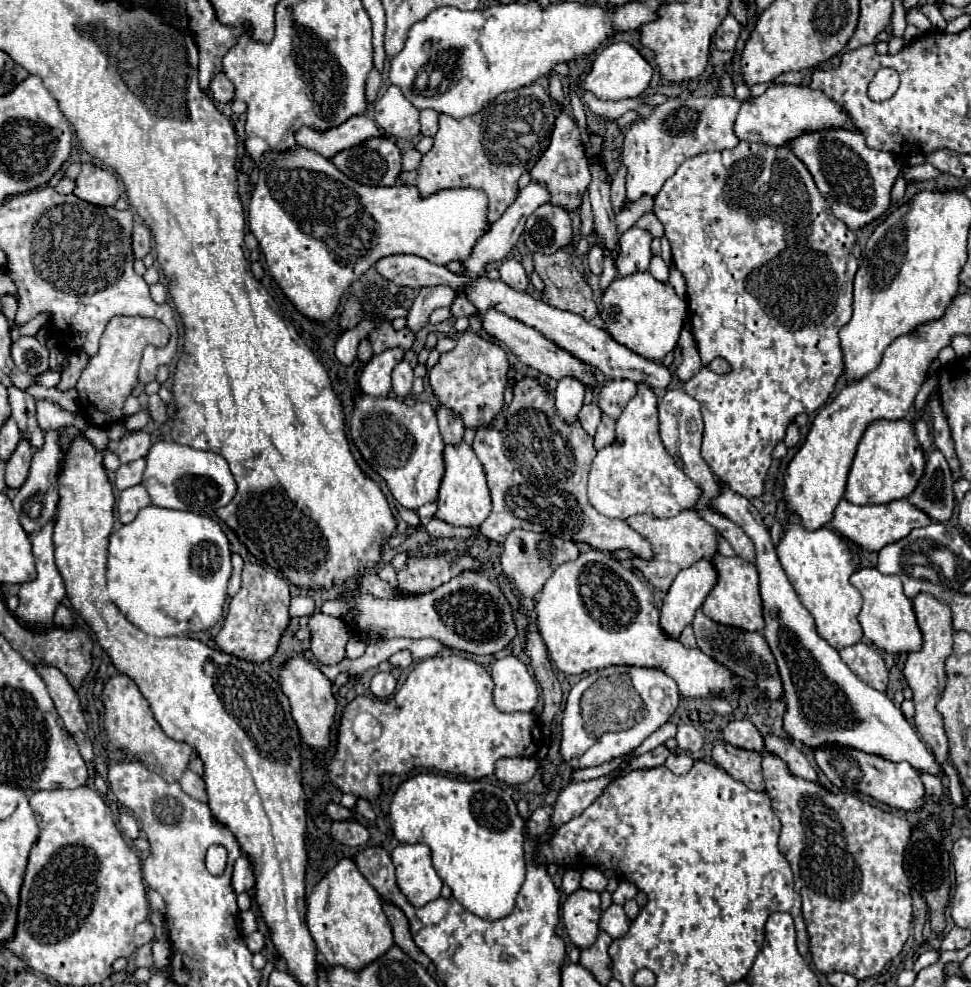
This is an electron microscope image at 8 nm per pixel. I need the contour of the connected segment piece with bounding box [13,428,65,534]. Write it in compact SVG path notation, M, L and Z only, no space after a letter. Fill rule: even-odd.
M51 428L51 430L45 430L43 436L45 436L45 442L41 448L35 448L29 476L27 476L25 484L19 488L17 496L13 498L13 506L15 506L21 526L25 528L27 534L31 534L31 532L39 530L43 524L47 524L55 516L57 504L59 504L59 474L61 474L63 462L65 462L65 450L61 446L61 432Z

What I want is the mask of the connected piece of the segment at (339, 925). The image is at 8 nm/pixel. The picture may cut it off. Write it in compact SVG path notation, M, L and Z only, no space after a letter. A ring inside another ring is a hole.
M339 860L321 880L315 882L307 900L307 928L329 966L359 970L393 946L391 926L375 888L363 878L353 860Z

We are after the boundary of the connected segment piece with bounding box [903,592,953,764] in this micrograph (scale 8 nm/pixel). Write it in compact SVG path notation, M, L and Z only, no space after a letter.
M921 592L913 598L913 608L917 614L917 622L919 628L923 632L923 648L919 652L911 652L907 656L903 674L905 680L909 684L909 688L913 690L913 702L915 702L915 730L919 732L919 736L923 738L925 744L929 744L933 748L933 754L937 758L937 762L945 764L947 758L947 736L943 730L943 718L941 714L935 710L935 704L941 700L941 692L945 688L945 660L951 654L953 648L953 626L951 626L951 608L945 606L943 602L939 602L935 596Z

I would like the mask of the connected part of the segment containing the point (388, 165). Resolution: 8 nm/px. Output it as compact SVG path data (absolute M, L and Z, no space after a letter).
M375 136L341 150L331 162L345 176L365 186L393 186L403 170L401 150L387 136Z

